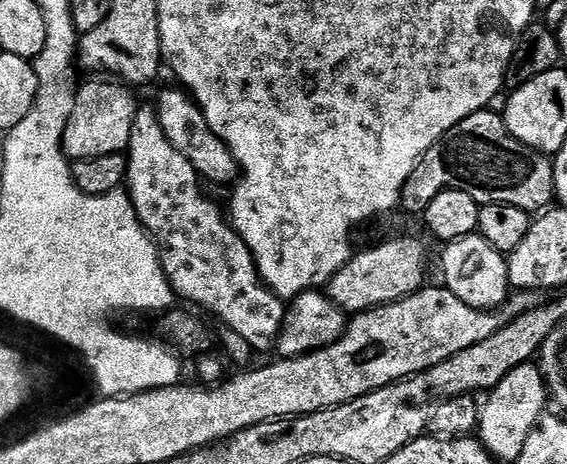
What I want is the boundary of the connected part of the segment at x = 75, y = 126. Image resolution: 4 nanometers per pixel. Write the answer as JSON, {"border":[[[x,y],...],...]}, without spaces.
{"border":[[[106,76],[91,78],[94,78],[91,82],[79,85],[74,111],[62,137],[62,152],[74,162],[129,151],[132,124],[140,109],[140,103],[134,99],[135,91],[129,85]]]}

